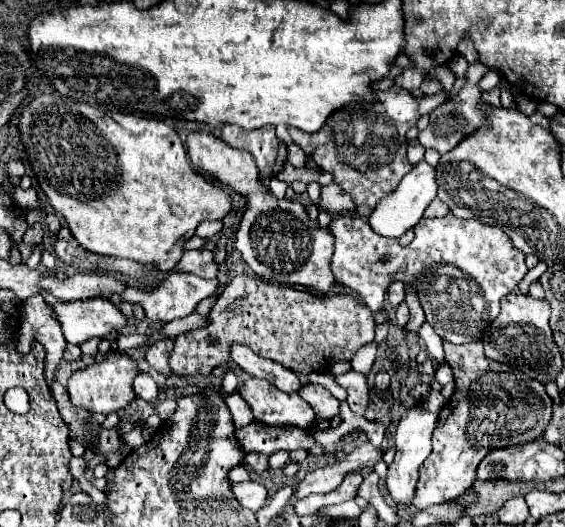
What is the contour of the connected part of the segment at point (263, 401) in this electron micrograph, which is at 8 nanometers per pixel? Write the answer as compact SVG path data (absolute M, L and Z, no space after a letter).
M250 377L238 391L250 405L254 419L270 427L310 429L316 419L314 409L298 393L284 393L264 379Z

